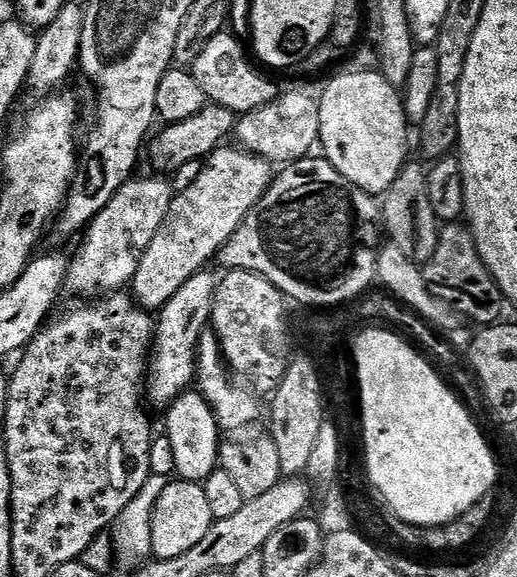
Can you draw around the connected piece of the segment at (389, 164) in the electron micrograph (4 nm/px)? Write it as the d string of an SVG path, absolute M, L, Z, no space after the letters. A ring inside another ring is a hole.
M377 70L371 72L342 72L334 76L326 84L322 96L317 97L320 130L318 144L321 155L337 170L352 186L364 190L375 198L385 194L401 172L406 157L406 108L402 105L399 89L394 88Z

